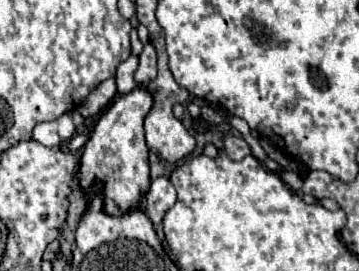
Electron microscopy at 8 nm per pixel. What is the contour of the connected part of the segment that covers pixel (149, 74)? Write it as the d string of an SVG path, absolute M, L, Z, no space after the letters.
M150 43L144 45L144 51L138 59L140 59L140 63L134 73L134 79L138 85L146 85L156 77L156 51L154 51L154 47Z

